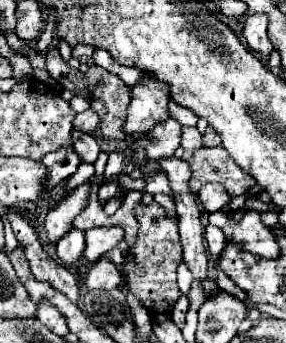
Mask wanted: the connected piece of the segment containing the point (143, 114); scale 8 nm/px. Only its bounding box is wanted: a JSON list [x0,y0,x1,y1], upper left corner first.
[123,73,171,135]

